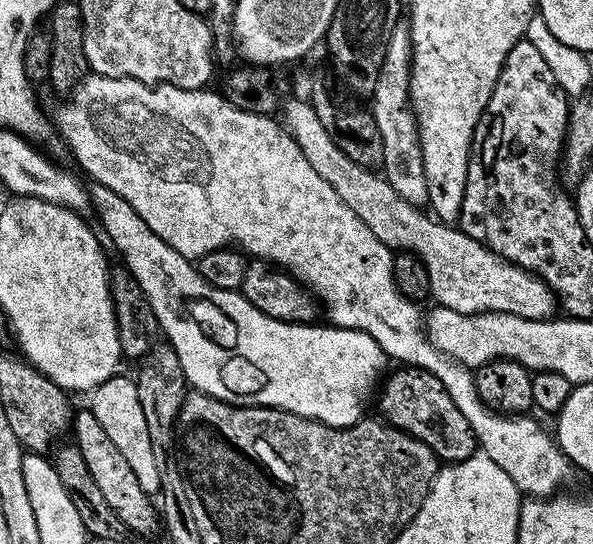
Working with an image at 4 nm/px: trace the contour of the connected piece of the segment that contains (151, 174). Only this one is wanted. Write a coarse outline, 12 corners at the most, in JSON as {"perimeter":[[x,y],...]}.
{"perimeter":[[88,74],[81,168],[178,254],[283,268],[327,323],[425,368],[521,493],[574,468],[478,398],[393,249],[271,115]]}

